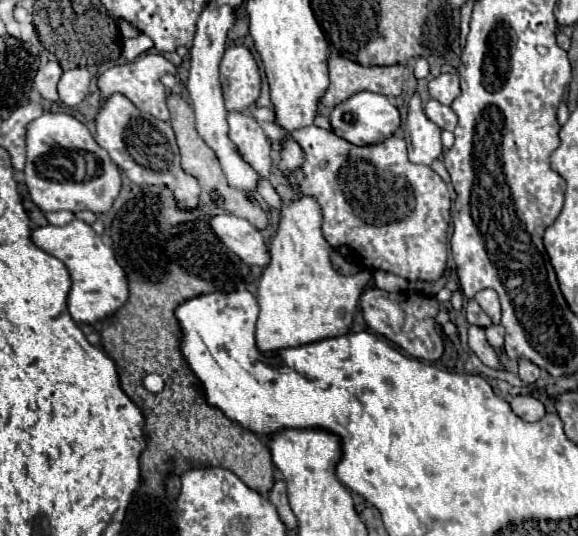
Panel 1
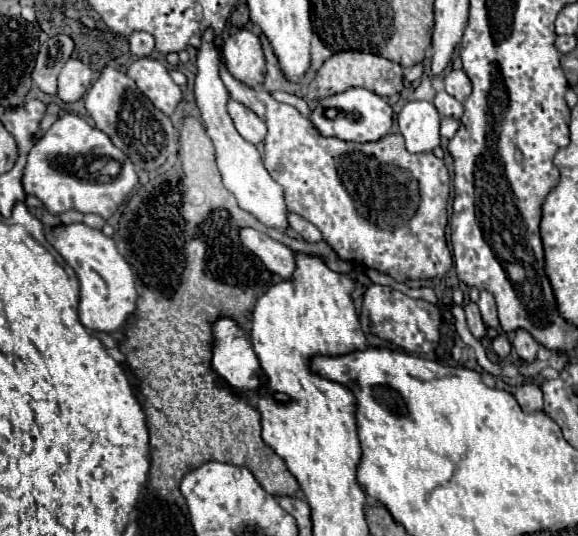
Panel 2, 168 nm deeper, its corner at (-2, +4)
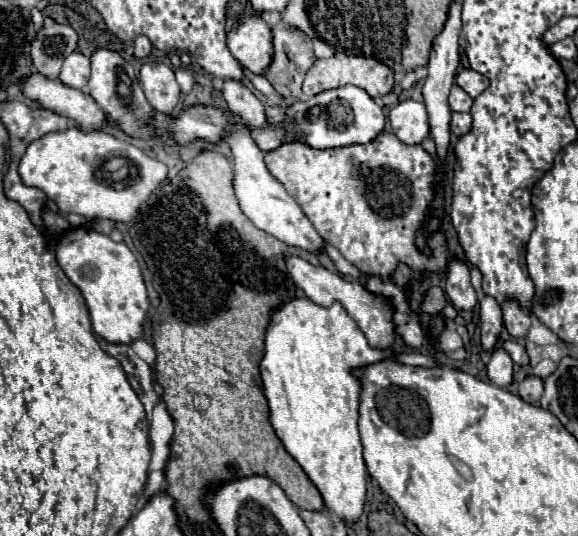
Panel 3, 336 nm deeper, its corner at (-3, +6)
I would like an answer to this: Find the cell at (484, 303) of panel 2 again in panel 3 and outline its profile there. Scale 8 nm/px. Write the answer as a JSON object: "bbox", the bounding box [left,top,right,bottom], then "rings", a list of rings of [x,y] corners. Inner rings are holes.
{"bbox":[480,295,502,351],"rings":[[[484,295],[480,299],[480,333],[482,349],[492,351],[502,335],[502,309],[494,297]]]}

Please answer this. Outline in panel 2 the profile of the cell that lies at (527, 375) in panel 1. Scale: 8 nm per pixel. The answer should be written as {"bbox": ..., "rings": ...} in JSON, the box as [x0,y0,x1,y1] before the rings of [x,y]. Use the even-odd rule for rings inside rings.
{"bbox":[513,331,539,363],"rings":[[[517,331],[513,337],[513,347],[517,351],[517,355],[525,361],[525,363],[533,363],[537,359],[537,349],[539,345],[535,343],[535,339],[527,333],[527,331]]]}

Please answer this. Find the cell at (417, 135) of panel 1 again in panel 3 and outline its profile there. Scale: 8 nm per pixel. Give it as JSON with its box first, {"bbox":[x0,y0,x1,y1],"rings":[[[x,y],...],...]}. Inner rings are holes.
{"bbox":[388,99,430,145],"rings":[[[406,99],[390,109],[388,119],[392,125],[392,133],[406,145],[422,143],[430,135],[426,107],[424,103],[418,103],[414,99]]]}

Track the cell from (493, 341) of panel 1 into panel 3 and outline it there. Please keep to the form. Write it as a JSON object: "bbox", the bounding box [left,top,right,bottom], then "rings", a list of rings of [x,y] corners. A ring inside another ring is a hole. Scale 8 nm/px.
{"bbox":[486,349,512,387],"rings":[[[496,349],[492,353],[490,363],[486,365],[488,369],[488,379],[498,385],[498,387],[510,387],[512,383],[512,359],[504,349]]]}

